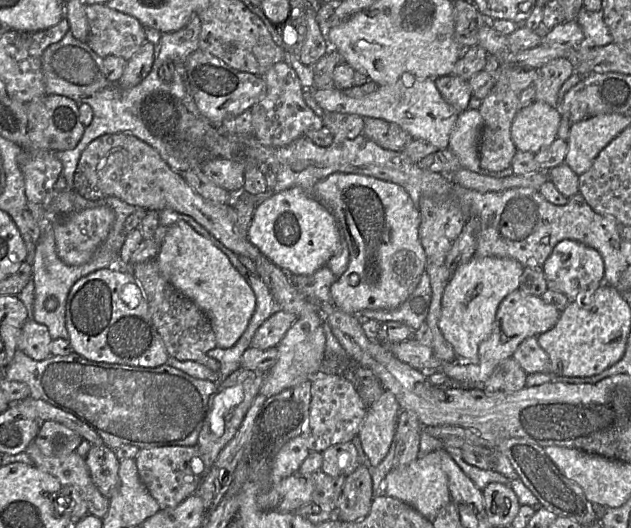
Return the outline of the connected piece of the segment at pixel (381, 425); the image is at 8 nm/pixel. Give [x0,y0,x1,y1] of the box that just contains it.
[359,391,400,466]

